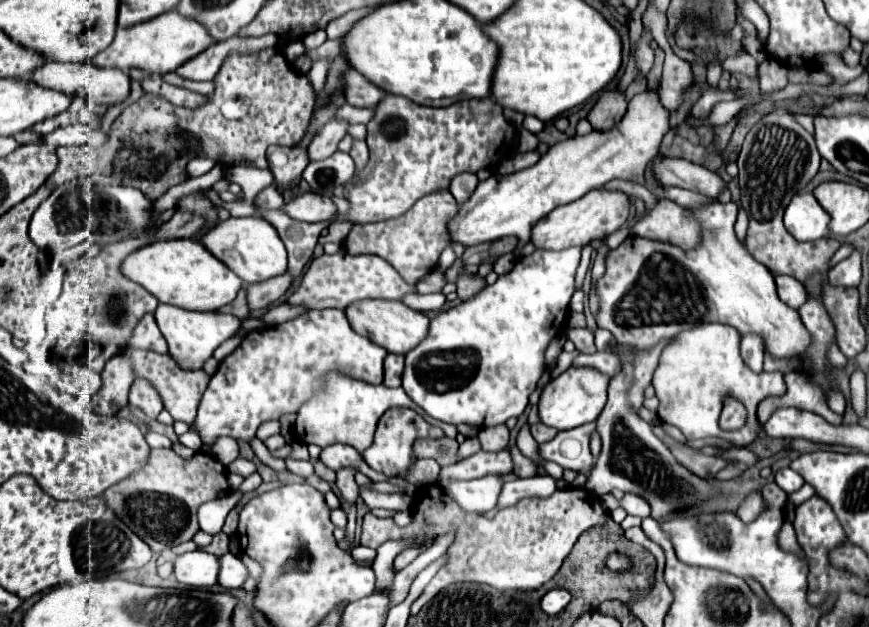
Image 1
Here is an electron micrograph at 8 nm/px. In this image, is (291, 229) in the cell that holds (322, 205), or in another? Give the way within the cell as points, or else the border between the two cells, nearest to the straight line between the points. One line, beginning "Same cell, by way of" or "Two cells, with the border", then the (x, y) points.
Two cells, with the border (281, 209), (284, 211), (284, 214), (287, 214), (290, 218), (293, 218), (294, 220), (299, 220), (300, 222), (318, 223), (334, 219)

